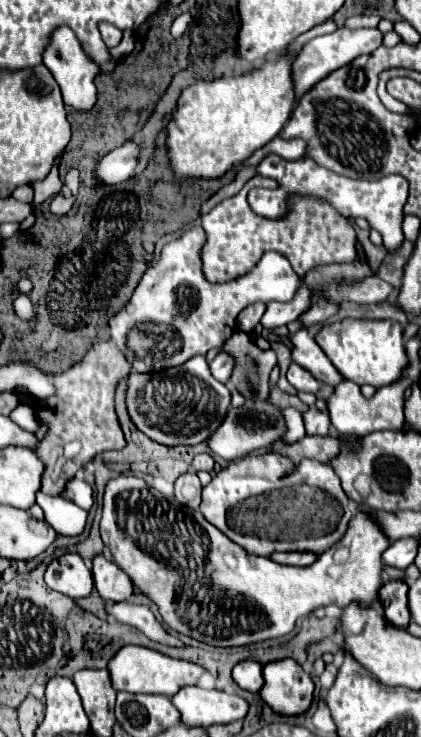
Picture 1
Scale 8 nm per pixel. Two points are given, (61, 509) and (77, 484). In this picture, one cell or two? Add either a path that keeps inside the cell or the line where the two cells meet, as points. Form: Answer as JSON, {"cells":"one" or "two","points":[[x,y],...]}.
{"cells":"two","points":[[59,495],[64,500],[69,500],[76,506],[79,506],[80,508],[83,508],[84,510],[88,511]]}

